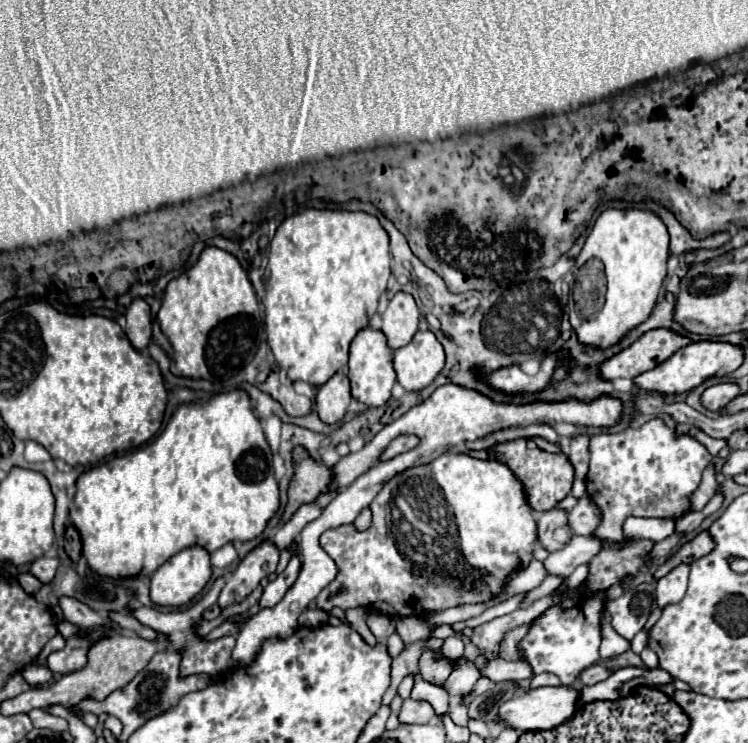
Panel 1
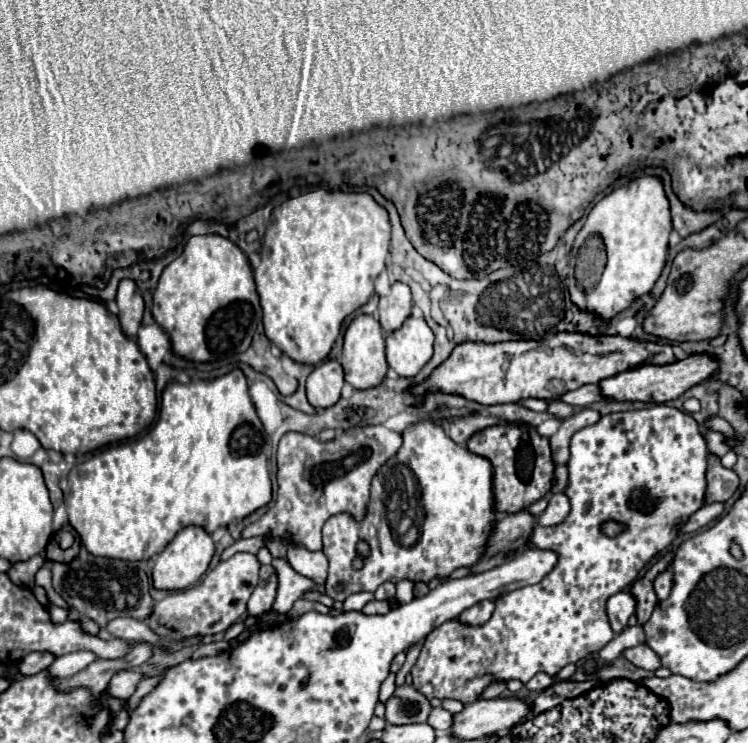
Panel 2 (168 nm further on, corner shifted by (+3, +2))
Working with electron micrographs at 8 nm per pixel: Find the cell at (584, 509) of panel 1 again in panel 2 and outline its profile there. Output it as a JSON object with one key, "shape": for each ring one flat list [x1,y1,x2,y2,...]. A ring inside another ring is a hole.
{"shape":[[551,494,551,502,543,514,539,514,537,524,541,526,557,526,565,516,569,516,569,498,565,494]]}

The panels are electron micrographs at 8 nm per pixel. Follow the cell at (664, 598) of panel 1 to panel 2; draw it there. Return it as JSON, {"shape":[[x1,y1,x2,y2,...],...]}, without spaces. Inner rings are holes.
{"shape":[[665,570,661,572,657,578,655,578,655,594,657,594,657,600,665,600,673,588,673,572,671,570]]}

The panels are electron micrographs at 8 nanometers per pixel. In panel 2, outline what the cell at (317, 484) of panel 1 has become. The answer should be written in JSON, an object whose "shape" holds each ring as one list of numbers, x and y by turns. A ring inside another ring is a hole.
{"shape":[[385,426,351,428,327,444,299,432,287,432,277,450,277,500,255,524,243,530,243,538,271,536,301,544,311,552,322,550,321,528,329,516,349,512,357,522,365,518,371,480,385,460,397,454,397,448,401,448,401,434]]}

